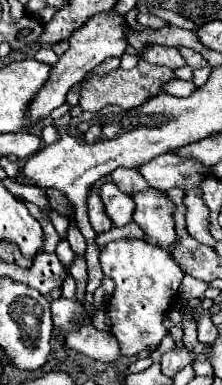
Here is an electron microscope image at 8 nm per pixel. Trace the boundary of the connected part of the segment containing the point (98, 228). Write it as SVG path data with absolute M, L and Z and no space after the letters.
M92 189L90 195L88 195L88 217L90 217L90 223L92 223L96 233L112 229L112 221L108 221L108 217L104 215L100 189Z

